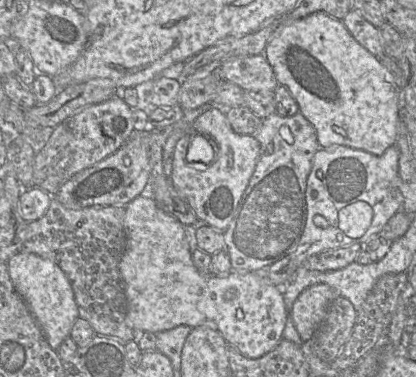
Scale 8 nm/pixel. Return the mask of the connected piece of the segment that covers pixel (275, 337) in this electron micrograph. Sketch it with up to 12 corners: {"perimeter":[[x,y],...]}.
{"perimeter":[[151,196],[125,206],[119,271],[137,334],[215,325],[248,358],[283,339],[270,266],[194,265]]}

